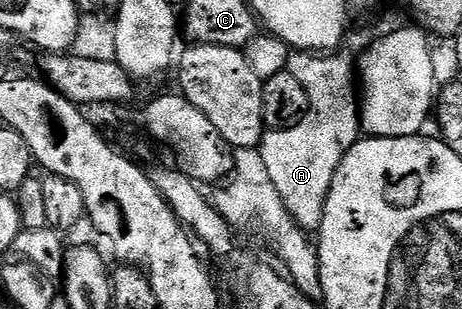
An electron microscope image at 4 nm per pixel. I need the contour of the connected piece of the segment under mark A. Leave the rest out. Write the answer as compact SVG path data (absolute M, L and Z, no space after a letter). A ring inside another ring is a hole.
M297 50L290 52L286 71L293 73L293 77L297 77L297 81L305 85L305 93L309 93L311 108L296 127L285 133L264 134L261 144L272 184L276 186L285 209L295 219L298 227L307 233L318 232L335 171L341 165L345 153L349 153L349 149L361 138L361 91L357 86L357 63L354 58L339 54Z

